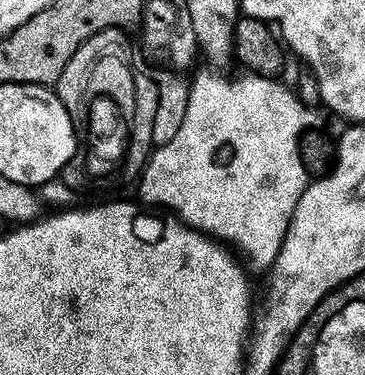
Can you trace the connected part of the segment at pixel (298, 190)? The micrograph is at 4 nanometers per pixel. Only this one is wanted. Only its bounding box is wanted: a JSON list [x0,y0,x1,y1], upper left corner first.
[138,68,318,273]

